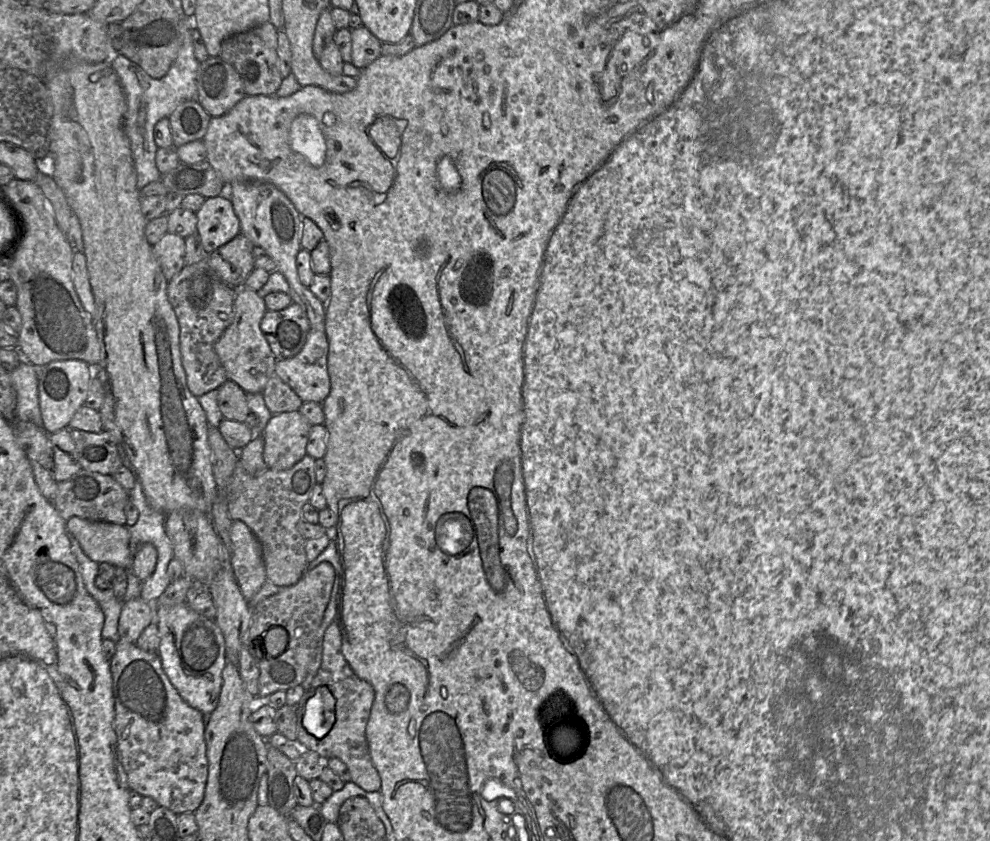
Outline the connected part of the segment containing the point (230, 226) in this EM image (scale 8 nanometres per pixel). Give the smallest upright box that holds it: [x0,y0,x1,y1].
[195,194,240,255]

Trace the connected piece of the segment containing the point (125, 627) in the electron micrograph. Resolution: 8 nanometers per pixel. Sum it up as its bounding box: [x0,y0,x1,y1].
[118,597,153,643]

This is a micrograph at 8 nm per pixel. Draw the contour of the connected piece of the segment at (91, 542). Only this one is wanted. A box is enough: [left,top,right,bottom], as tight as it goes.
[66,517,134,570]

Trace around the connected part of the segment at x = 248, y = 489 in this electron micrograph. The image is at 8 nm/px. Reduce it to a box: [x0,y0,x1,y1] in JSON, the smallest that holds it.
[225,455,315,587]

